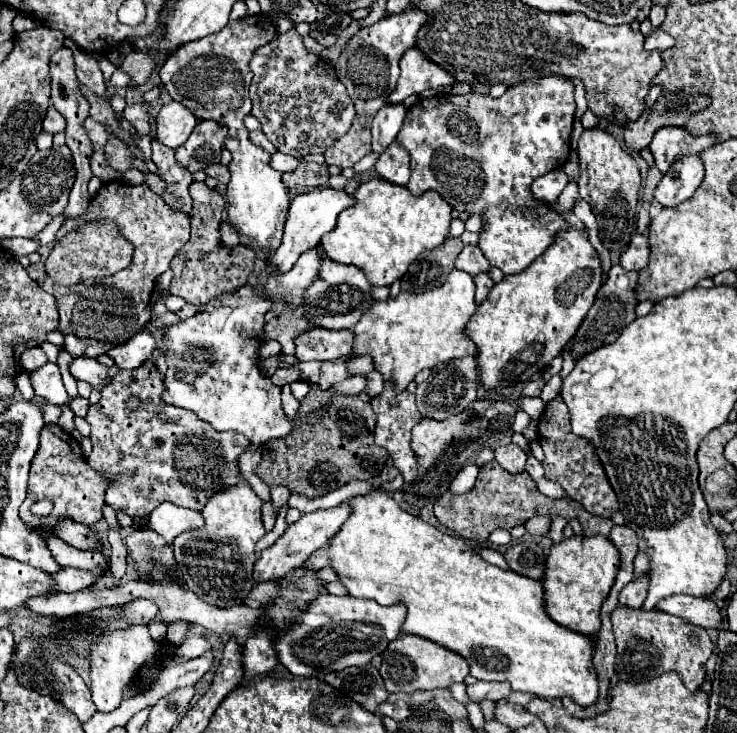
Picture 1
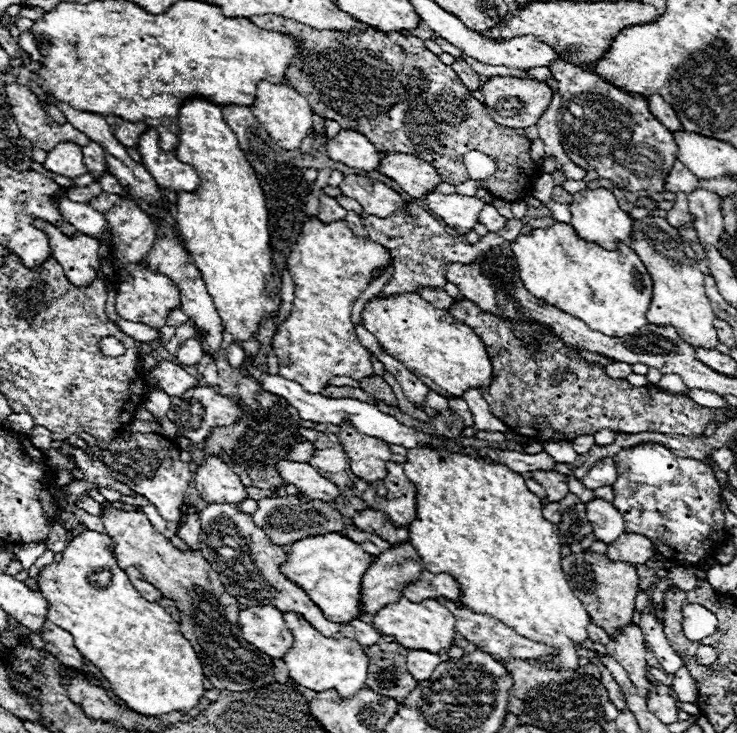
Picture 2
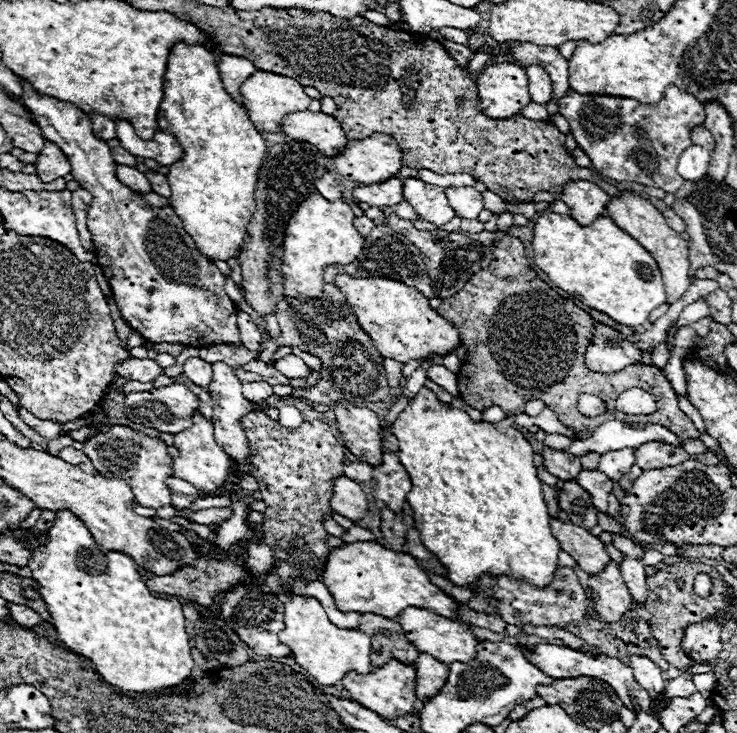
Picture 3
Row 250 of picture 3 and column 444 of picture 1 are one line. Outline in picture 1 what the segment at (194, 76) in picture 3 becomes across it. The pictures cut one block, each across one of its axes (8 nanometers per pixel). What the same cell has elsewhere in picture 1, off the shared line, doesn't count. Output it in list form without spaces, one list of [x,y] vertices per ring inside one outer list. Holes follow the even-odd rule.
[[[374,178],[362,182],[352,198],[356,204],[340,212],[336,228],[324,234],[320,248],[330,260],[360,268],[372,286],[390,286],[404,276],[418,254],[440,246],[448,236],[452,208],[432,190],[412,196],[404,186]]]

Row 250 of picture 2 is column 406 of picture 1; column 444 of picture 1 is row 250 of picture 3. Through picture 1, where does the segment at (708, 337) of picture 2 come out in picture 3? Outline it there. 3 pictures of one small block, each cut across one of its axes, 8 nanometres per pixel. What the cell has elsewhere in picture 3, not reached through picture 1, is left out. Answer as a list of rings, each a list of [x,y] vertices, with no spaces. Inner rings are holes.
[[[628,188],[628,190],[620,190],[620,194],[616,198],[610,198],[610,202],[606,204],[606,212],[608,212],[608,218],[612,218],[622,230],[626,230],[626,234],[630,234],[638,242],[642,242],[642,246],[646,246],[646,250],[650,250],[650,254],[654,254],[654,260],[658,262],[658,266],[662,270],[662,278],[664,278],[664,286],[666,286],[666,302],[672,304],[678,298],[682,298],[682,294],[690,286],[688,246],[680,238],[680,234],[668,226],[666,218],[660,214],[660,210],[640,192]]]

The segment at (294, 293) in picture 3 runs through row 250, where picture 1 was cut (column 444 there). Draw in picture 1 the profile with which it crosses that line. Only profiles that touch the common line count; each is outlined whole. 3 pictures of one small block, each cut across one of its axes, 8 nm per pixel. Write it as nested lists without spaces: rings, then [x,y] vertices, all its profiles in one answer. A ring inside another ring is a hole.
[[[452,270],[446,284],[440,288],[422,294],[400,292],[396,298],[386,302],[374,302],[362,314],[362,318],[348,328],[354,332],[352,352],[340,360],[324,362],[316,386],[320,390],[328,390],[336,382],[342,382],[350,376],[346,360],[354,358],[356,354],[368,354],[374,360],[374,370],[384,376],[384,382],[392,382],[394,392],[404,392],[420,370],[432,368],[436,362],[448,362],[448,358],[460,358],[460,354],[476,356],[476,346],[472,346],[472,340],[468,340],[464,334],[464,326],[474,312],[474,280],[462,270]]]

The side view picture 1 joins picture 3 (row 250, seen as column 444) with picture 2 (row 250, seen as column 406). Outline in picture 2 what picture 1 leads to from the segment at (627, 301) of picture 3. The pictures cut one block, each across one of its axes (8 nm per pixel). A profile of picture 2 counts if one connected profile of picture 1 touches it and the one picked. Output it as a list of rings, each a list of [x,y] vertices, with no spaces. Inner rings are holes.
[[[554,222],[548,228],[536,228],[528,235],[516,238],[514,258],[520,266],[520,278],[530,290],[530,294],[544,298],[548,304],[560,308],[562,312],[580,318],[592,330],[598,330],[606,336],[622,338],[634,334],[638,328],[648,324],[646,312],[652,302],[652,278],[640,256],[626,244],[618,242],[616,250],[604,250],[596,242],[586,242],[578,238],[570,224]]]

